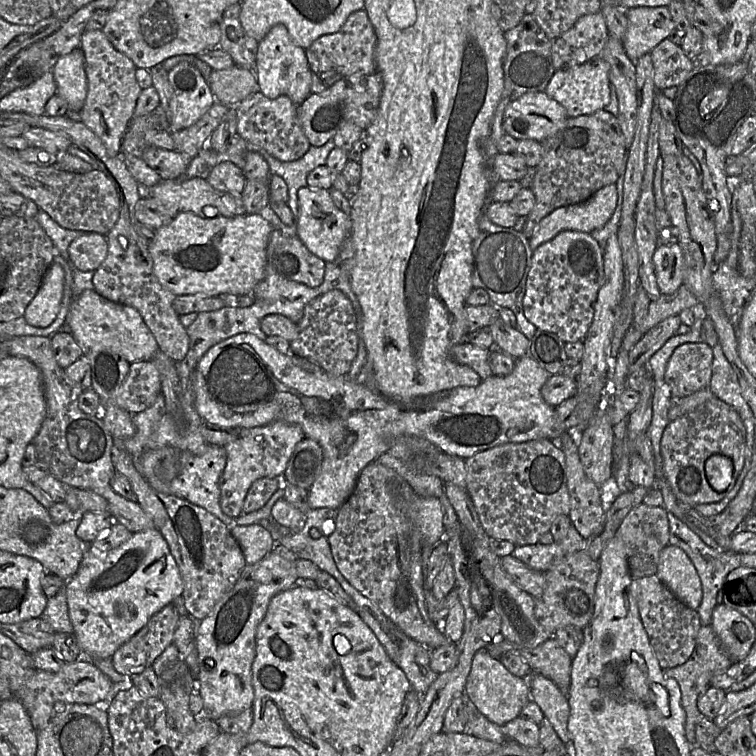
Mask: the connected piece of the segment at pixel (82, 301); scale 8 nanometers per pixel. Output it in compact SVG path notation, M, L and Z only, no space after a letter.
M95 289L84 290L74 297L65 325L85 353L92 348L105 348L117 353L129 363L134 363L151 360L159 350L154 335L135 308L112 302L99 295Z

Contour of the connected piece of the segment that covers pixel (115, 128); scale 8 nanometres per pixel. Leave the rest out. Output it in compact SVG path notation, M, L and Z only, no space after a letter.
M84 30L80 48L85 55L87 99L79 120L101 139L109 156L120 156L123 136L142 91L136 80L137 67L110 43L101 30Z

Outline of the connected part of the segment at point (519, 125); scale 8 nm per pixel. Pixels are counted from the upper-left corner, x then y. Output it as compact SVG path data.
M530 92L512 101L505 109L504 134L516 140L541 142L556 134L567 123L566 110L545 92Z

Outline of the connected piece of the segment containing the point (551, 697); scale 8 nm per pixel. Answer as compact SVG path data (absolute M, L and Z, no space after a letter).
M536 672L523 679L529 687L529 701L541 708L545 719L564 743L571 742L568 732L570 707L566 693L560 691L552 680Z

